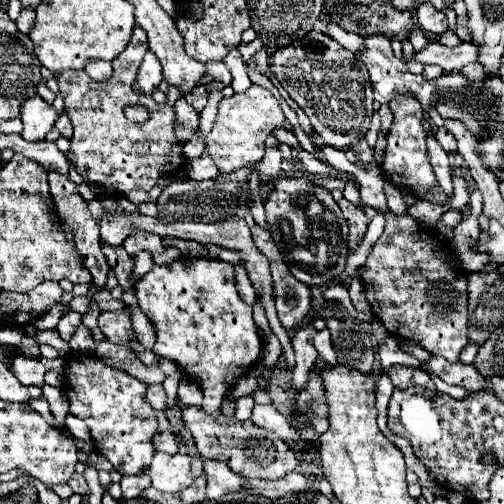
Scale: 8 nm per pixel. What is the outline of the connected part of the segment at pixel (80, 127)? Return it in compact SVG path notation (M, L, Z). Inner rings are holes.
M136 26L126 50L112 60L114 72L108 80L96 82L84 70L66 70L58 74L66 114L74 126L66 158L76 162L76 170L84 180L106 188L110 194L128 194L132 190L150 192L160 176L172 176L186 166L186 154L182 150L184 142L174 134L174 126L178 124L174 108L170 104L158 104L152 96L142 96L132 90L132 82L136 82L140 62L148 50L146 44L144 30ZM128 104L144 104L152 118L144 124L130 122L124 116Z

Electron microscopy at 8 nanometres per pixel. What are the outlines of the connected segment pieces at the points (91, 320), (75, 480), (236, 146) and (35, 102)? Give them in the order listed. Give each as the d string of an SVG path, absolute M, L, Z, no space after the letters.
M91 300L90 309L82 316L82 322L94 332L94 338L96 338L96 340L102 340L102 334L100 334L100 330L98 330L98 317L100 313L101 310L98 305Z
M72 474L72 478L68 480L68 486L74 490L74 494L82 494L82 496L88 494L88 484L82 474Z
M250 86L242 94L222 98L212 132L206 138L206 148L216 162L220 174L230 174L242 166L250 166L264 158L264 142L270 132L284 124L284 112L274 94L262 86Z
M32 96L20 108L20 120L24 124L22 138L28 142L44 140L44 136L54 128L58 114L52 104L44 102L40 96Z

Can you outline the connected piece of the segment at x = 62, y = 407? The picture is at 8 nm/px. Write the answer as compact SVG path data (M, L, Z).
M44 386L42 394L46 396L48 404L50 404L50 412L58 422L58 428L68 430L66 428L66 414L68 414L68 398L64 396L64 392L60 388L52 388L52 386Z

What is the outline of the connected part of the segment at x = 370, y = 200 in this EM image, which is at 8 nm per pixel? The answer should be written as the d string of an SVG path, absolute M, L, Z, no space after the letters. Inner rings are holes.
M324 146L322 152L330 166L354 176L362 202L386 216L384 234L374 244L364 268L360 270L360 280L364 284L364 292L374 316L390 334L398 334L402 338L418 342L432 356L442 356L448 362L458 362L462 348L468 344L466 274L450 270L444 260L436 258L432 248L434 244L438 244L438 238L434 232L428 232L428 228L420 228L410 216L394 216L388 210L382 190L382 168L358 168L356 164L346 160L344 152L336 152L330 146Z

